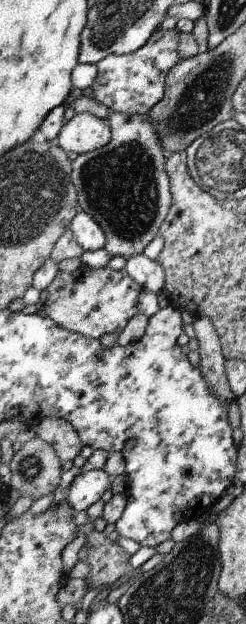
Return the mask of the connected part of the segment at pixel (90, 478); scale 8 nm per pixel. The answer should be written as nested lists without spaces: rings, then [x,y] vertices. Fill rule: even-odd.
[[[104,468],[80,472],[70,483],[67,504],[76,512],[90,508],[111,486],[109,475]]]

